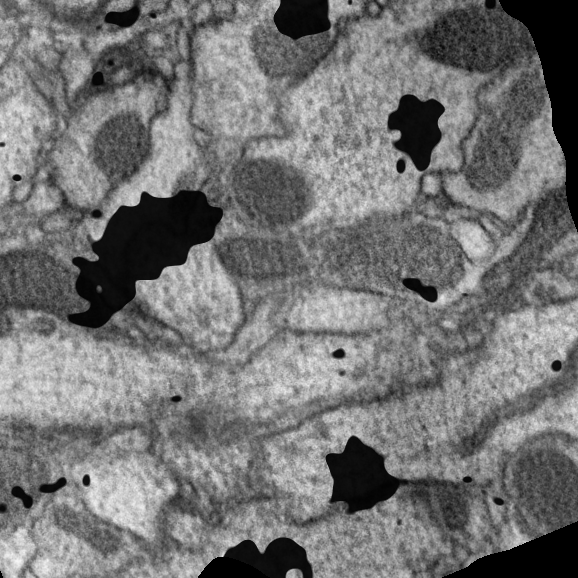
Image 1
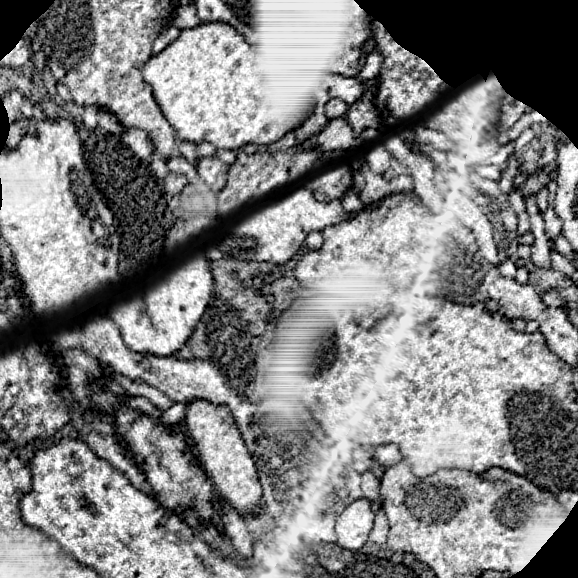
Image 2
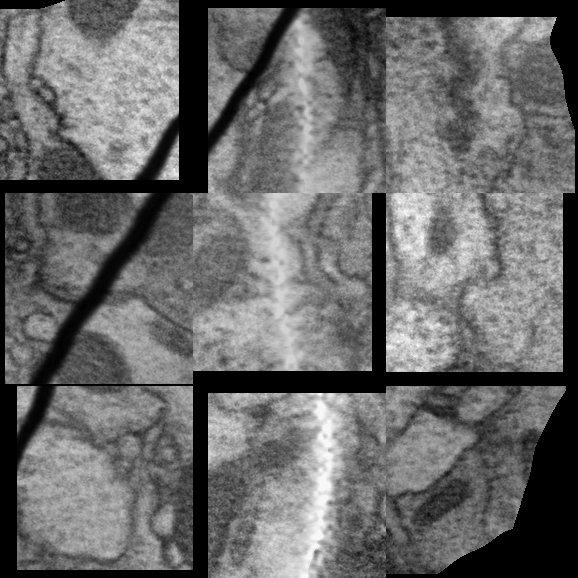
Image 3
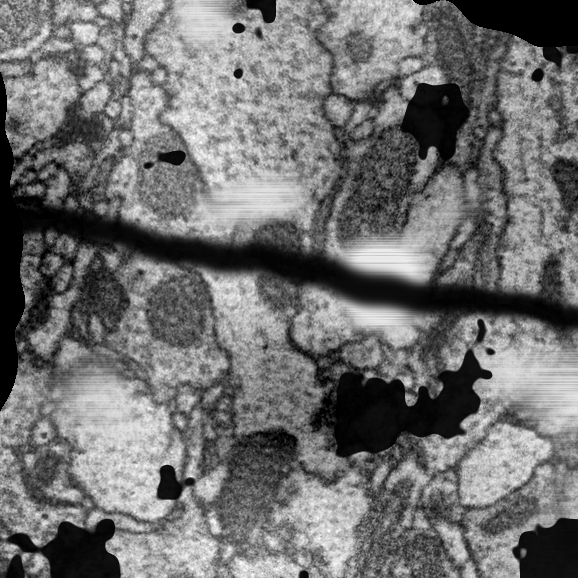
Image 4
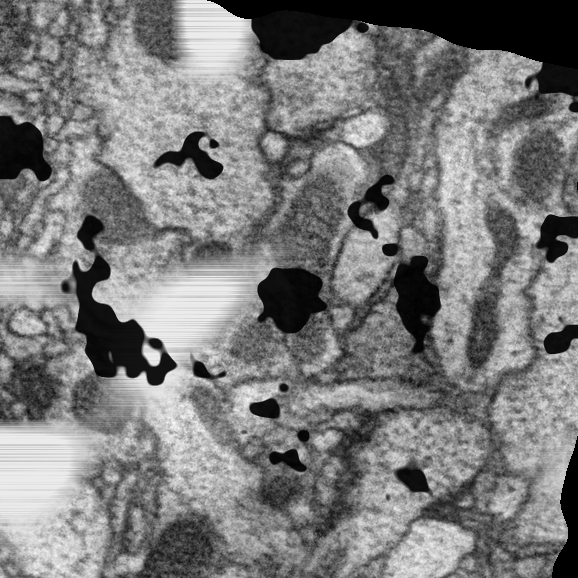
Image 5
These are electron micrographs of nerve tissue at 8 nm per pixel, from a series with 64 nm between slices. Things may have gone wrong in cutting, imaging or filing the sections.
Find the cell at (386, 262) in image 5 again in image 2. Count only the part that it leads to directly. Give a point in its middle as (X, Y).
(225, 458)

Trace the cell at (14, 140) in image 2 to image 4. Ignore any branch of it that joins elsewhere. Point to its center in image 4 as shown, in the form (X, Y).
(266, 575)

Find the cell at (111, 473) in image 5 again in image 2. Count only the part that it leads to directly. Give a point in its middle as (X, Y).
(215, 174)

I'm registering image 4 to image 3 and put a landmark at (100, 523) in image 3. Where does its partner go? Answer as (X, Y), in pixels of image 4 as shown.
(143, 483)

